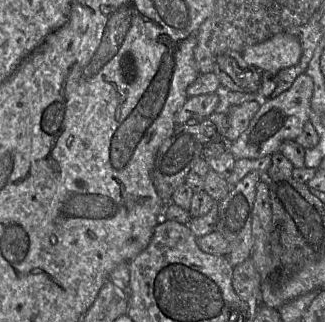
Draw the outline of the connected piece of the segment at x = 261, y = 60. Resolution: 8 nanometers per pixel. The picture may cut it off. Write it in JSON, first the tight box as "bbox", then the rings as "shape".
{"bbox":[241,32,302,73],"shape":[[[281,32],[262,43],[246,48],[241,55],[251,66],[278,73],[299,63],[302,46],[296,36]]]}

